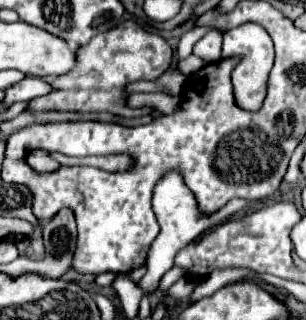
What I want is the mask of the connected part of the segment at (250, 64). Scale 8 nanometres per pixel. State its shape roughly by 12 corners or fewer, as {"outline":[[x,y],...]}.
{"outline":[[259,24],[223,34],[233,70],[235,102],[259,110],[274,45]]}

